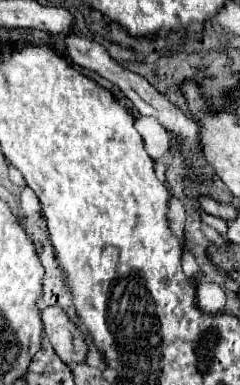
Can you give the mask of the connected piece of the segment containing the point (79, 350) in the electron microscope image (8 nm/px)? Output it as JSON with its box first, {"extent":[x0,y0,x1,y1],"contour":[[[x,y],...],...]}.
{"extent":[42,306,88,364],"contour":[[[48,306],[42,310],[44,336],[54,346],[56,354],[64,364],[86,362],[88,346],[84,342],[84,334],[76,328],[76,324],[68,318],[68,314],[60,306]]]}

